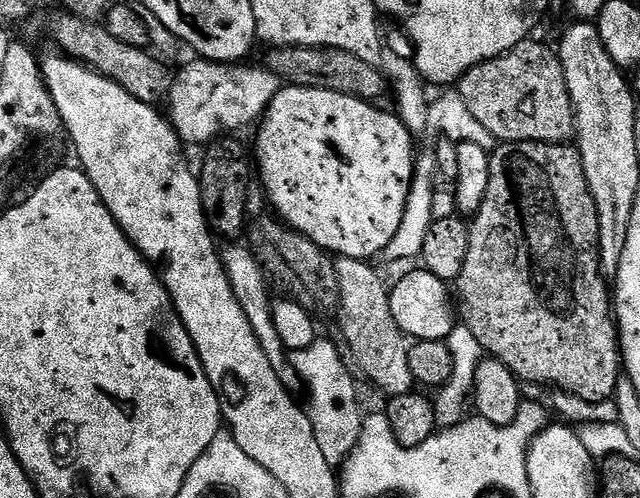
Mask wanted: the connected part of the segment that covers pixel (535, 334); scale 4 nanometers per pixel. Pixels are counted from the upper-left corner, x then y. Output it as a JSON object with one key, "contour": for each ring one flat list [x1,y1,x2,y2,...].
{"contour":[[500,143,491,152,490,185,486,185,486,197,482,205,471,216,468,232,470,233,470,253,466,253,466,265,462,265,462,273,454,280,456,299,460,302,459,322,474,337,478,337,478,345,491,358,502,361,506,369,510,369,521,384,537,383,545,389,573,395,587,403,601,403,613,398,616,386,622,378,622,352,618,323,614,318,614,301,610,296,610,283,600,268,600,242,598,241,598,209,594,205,594,197,590,193,590,185,586,185,586,173,582,165,582,157,575,146,568,143]]}

